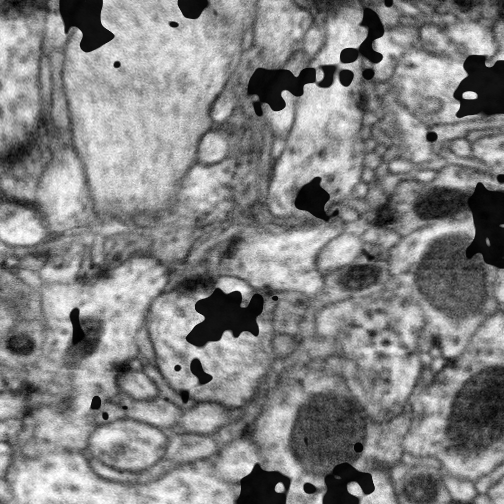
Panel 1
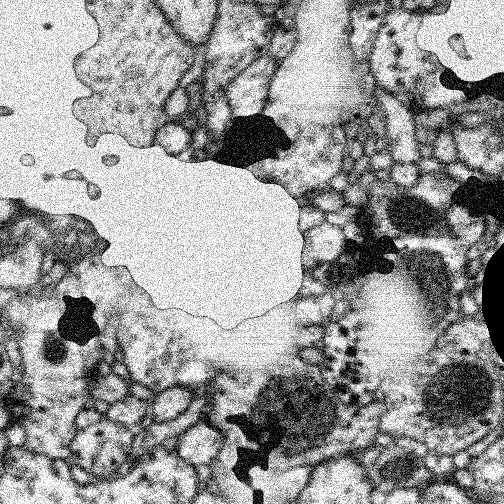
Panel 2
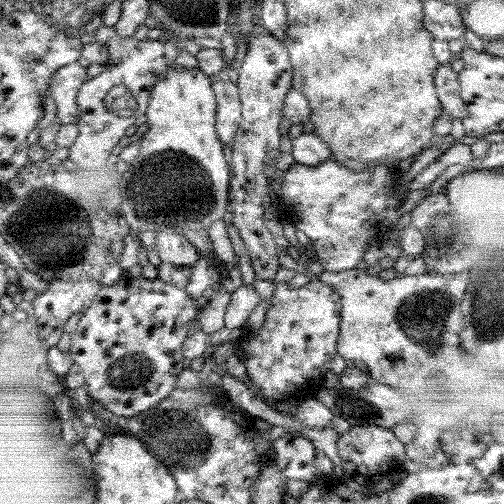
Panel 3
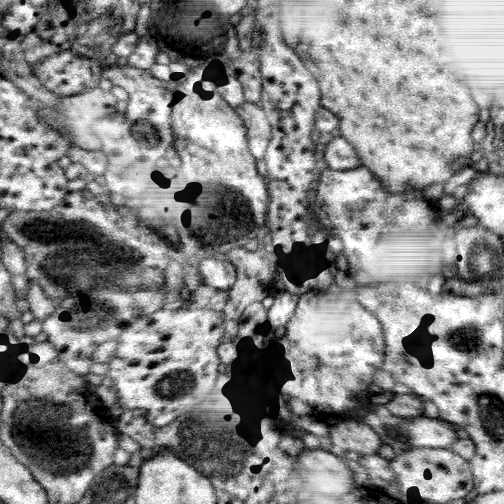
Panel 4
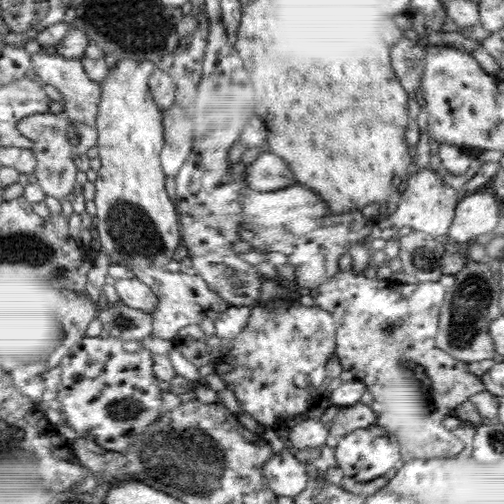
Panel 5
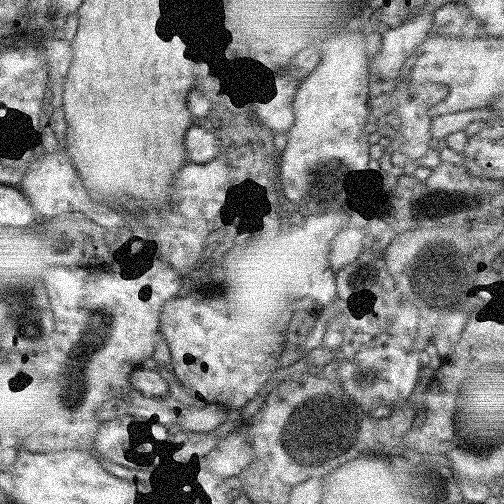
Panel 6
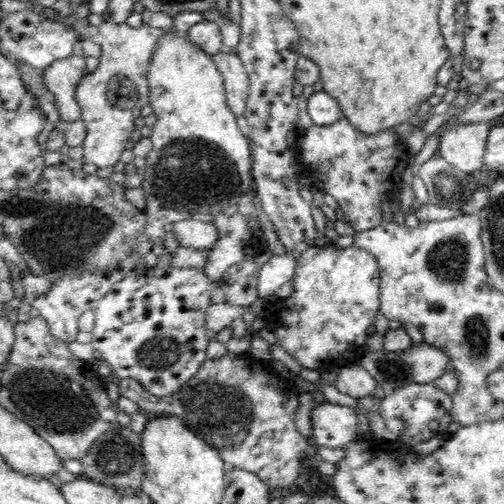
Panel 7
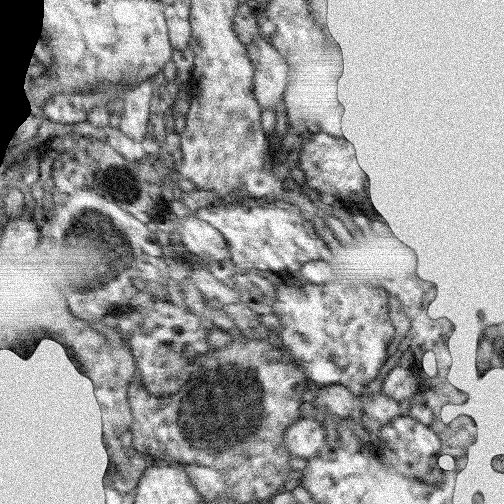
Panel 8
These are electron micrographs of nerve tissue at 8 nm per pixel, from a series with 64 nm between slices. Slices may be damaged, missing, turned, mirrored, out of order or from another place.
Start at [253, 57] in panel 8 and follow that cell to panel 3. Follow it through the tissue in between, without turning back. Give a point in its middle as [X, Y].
[230, 109]

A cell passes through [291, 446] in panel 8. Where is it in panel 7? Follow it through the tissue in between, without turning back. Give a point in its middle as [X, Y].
[334, 427]

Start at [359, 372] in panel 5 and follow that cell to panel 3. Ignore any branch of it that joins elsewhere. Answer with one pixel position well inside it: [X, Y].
[406, 335]

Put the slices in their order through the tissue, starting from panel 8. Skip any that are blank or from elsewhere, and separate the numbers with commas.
8, 2, 1, 6, 5, 4, 7, 3

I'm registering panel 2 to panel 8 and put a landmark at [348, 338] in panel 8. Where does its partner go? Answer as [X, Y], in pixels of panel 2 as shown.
[166, 337]

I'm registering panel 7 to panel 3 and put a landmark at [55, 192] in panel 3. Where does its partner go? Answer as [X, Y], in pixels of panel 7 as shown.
[74, 196]

